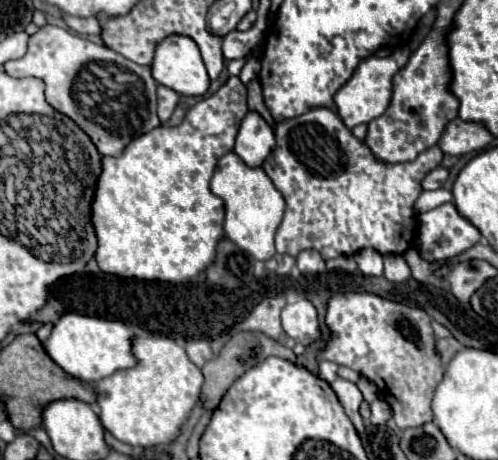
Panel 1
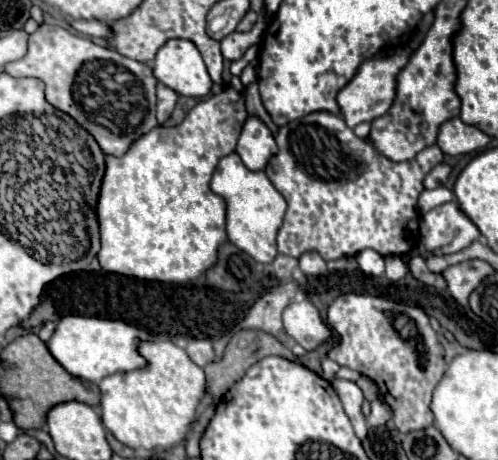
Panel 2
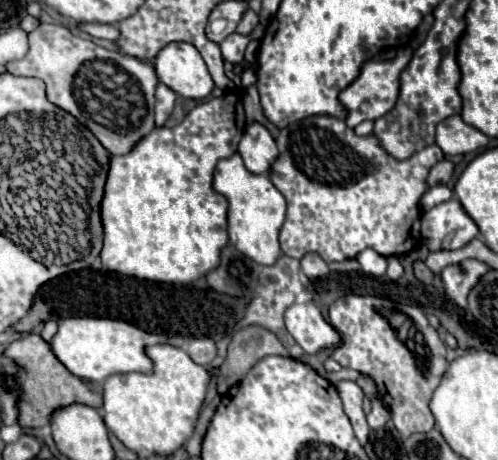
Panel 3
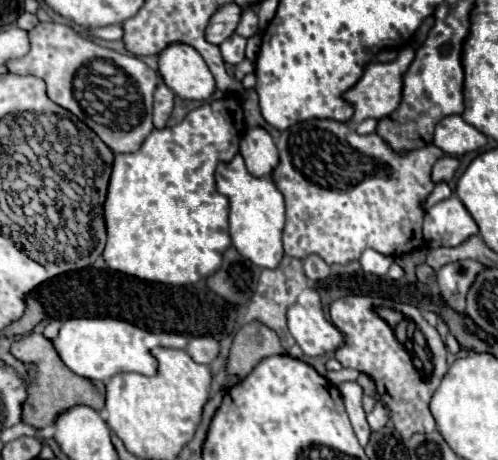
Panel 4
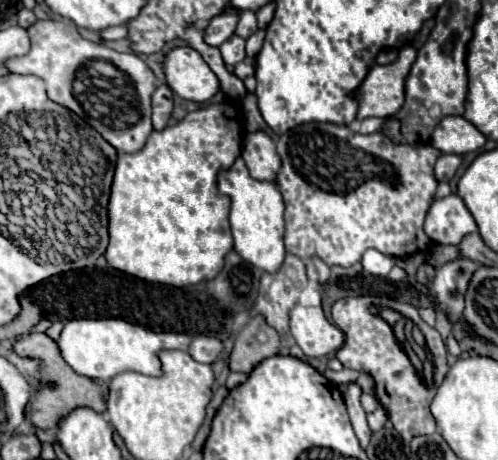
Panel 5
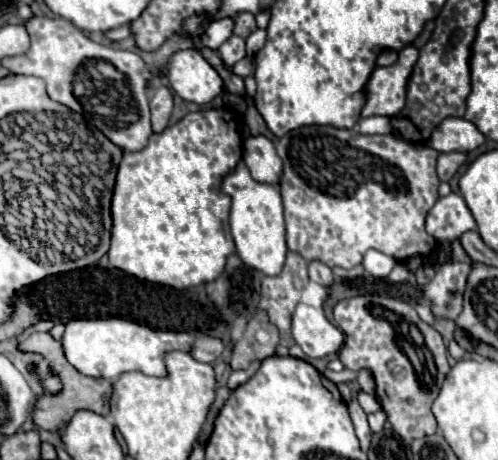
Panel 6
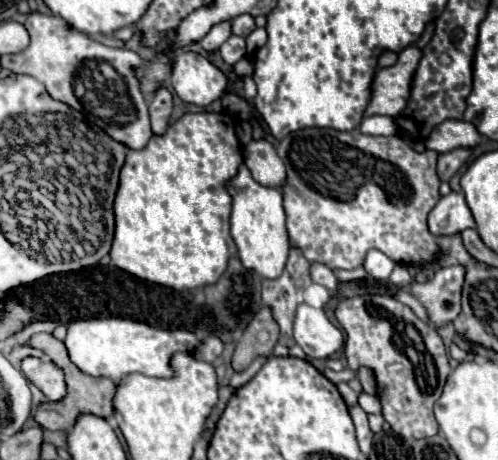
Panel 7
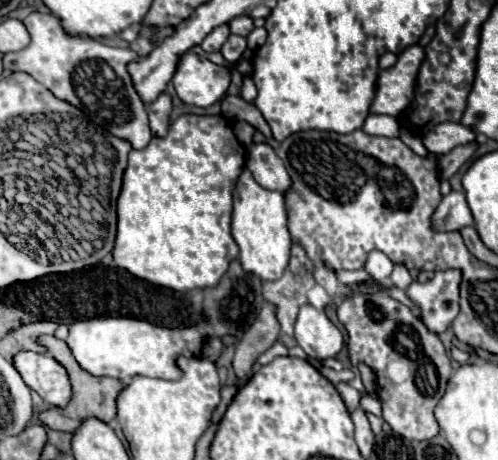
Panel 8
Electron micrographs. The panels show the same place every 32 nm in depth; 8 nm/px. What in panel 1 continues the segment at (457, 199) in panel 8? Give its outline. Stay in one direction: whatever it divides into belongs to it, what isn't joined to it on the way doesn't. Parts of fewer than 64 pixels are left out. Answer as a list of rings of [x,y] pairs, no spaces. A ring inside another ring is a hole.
[[[452,202],[420,214],[418,216],[418,236],[420,236],[420,242],[422,242],[420,258],[426,260],[428,264],[450,262],[452,258],[464,254],[468,248],[472,248],[476,242],[480,242],[478,228],[474,228],[466,218],[462,218]]]

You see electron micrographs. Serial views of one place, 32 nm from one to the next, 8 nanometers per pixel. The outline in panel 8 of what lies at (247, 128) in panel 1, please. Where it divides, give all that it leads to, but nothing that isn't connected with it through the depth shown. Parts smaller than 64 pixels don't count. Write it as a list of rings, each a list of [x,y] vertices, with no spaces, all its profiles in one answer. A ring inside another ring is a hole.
[[[266,142],[248,146],[246,168],[252,172],[254,180],[268,190],[286,192],[290,188],[290,176],[284,168],[284,162],[278,158],[274,148]]]

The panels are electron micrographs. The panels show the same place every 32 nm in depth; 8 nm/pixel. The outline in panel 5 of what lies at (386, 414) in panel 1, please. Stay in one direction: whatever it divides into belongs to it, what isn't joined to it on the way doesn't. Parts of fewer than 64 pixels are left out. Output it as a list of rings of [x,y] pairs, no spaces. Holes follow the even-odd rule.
[[[378,406],[372,414],[368,414],[368,424],[370,424],[372,432],[382,430],[382,428],[384,428],[384,424],[386,424],[386,420],[388,420],[388,416],[386,416],[386,410],[384,410],[382,406]]]

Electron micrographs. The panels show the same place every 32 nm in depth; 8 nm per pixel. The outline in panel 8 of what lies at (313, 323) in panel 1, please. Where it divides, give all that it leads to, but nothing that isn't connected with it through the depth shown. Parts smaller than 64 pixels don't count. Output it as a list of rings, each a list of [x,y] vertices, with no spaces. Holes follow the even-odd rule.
[[[304,304],[298,312],[294,336],[308,358],[326,360],[344,348],[342,332],[328,320],[324,310],[316,310],[308,304]]]

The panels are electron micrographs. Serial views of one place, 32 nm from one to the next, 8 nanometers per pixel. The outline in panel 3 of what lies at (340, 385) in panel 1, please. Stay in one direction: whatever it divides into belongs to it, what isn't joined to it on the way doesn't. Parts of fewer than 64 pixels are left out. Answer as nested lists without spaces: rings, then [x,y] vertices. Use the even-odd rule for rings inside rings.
[[[340,380],[334,384],[340,398],[342,398],[342,404],[344,404],[344,412],[348,414],[352,426],[354,426],[354,432],[356,432],[356,438],[364,444],[368,440],[368,424],[366,424],[366,416],[362,412],[362,400],[364,400],[364,394],[362,394],[362,388],[356,384],[356,382],[350,382],[350,380]]]

